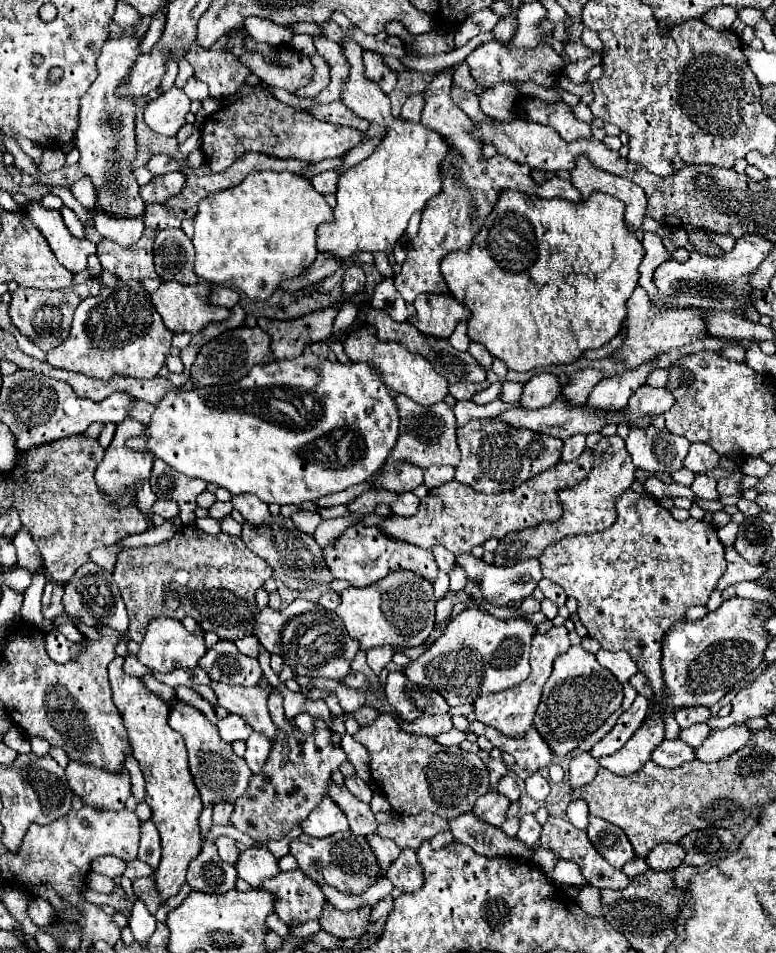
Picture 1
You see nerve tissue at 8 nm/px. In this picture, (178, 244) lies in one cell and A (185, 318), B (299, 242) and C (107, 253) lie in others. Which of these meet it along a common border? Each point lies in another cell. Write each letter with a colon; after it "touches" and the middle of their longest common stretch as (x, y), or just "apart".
A: touches (180, 282)
B: touches (194, 260)
C: touches (153, 255)

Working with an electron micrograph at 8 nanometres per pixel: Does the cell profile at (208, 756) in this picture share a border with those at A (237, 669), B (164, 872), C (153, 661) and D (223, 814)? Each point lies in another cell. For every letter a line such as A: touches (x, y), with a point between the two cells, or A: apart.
A: apart
B: touches (187, 755)
C: apart
D: touches (223, 800)

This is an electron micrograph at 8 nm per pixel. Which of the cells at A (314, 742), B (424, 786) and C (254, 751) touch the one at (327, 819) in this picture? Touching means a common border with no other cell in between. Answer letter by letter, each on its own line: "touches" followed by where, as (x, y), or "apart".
A: touches (311, 810)
B: apart
C: apart

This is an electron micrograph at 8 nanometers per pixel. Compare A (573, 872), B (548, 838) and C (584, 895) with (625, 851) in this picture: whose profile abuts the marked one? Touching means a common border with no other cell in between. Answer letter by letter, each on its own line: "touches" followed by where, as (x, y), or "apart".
A: apart
B: touches (600, 853)
C: apart

